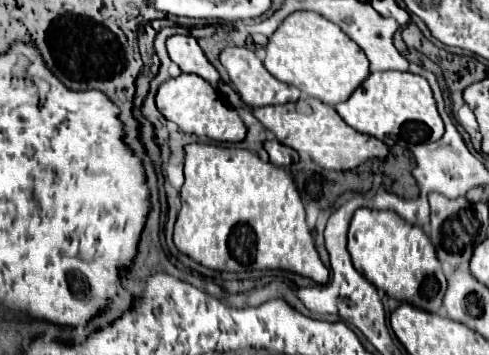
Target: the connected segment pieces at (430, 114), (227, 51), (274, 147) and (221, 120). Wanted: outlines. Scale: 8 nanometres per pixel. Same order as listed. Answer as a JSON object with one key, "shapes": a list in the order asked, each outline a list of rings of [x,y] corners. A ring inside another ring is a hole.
{"shapes":[[[[409,71],[371,73],[353,91],[353,95],[347,101],[339,103],[335,109],[349,127],[359,133],[377,137],[379,141],[387,143],[387,147],[401,145],[405,149],[411,149],[425,141],[439,141],[445,131],[427,79]]],[[[225,47],[219,55],[221,65],[227,69],[229,79],[237,93],[243,97],[243,101],[250,107],[257,108],[266,105],[280,105],[288,102],[295,102],[301,97],[301,91],[293,85],[277,81],[269,71],[265,71],[263,61],[249,49],[243,47]]],[[[277,139],[265,141],[265,151],[269,153],[271,163],[275,163],[279,167],[289,167],[293,163],[293,149],[289,149],[287,145],[279,143]]],[[[181,73],[175,79],[165,81],[157,91],[157,109],[163,113],[167,121],[173,121],[183,133],[191,133],[197,137],[207,137],[219,143],[237,143],[245,139],[245,125],[239,113],[221,101],[221,95],[215,87],[211,87],[205,79],[189,73]]]]}

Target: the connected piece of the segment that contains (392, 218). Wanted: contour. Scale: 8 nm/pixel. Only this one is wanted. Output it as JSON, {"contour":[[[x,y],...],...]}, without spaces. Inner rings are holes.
{"contour":[[[357,209],[349,227],[349,253],[355,269],[389,297],[429,313],[437,313],[441,307],[447,279],[441,271],[435,247],[431,247],[431,239],[427,239],[421,227],[403,221],[395,211]]]}

